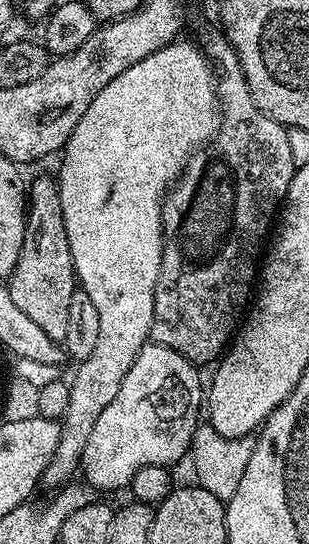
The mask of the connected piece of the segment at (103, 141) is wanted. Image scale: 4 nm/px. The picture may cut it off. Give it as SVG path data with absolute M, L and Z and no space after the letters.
M174 40L169 45L156 50L151 56L139 60L139 64L131 64L123 72L119 72L119 76L115 76L115 80L111 80L111 84L107 84L107 88L103 88L103 92L99 92L99 96L95 96L95 100L91 100L87 112L83 112L83 120L79 120L79 124L75 124L75 132L71 132L71 136L63 147L63 153L60 155L60 158L62 157L61 174L58 173L56 179L59 200L63 208L63 224L67 228L67 240L71 244L71 260L74 270L77 271L80 289L85 290L87 296L91 296L91 304L95 304L95 312L99 312L99 337L95 339L95 348L91 351L91 356L87 356L87 360L76 363L77 371L74 372L73 378L71 377L69 382L71 404L67 404L65 417L60 419L59 448L55 448L55 456L51 460L51 464L47 464L41 477L41 481L46 487L49 485L53 486L52 488L60 488L78 473L83 448L87 448L87 439L91 437L95 423L99 421L99 415L102 414L103 408L107 408L107 404L111 404L111 400L115 400L116 394L119 393L119 384L123 384L123 376L127 376L127 372L131 372L131 364L135 364L139 352L150 341L149 333L155 312L155 288L159 280L163 248L165 247L165 235L161 229L161 204L164 202L170 186L184 172L190 158L206 143L216 138L217 132L221 128L223 114L219 109L219 94L215 89L214 67L206 58L204 49L200 45L192 46L189 42L181 41Z

